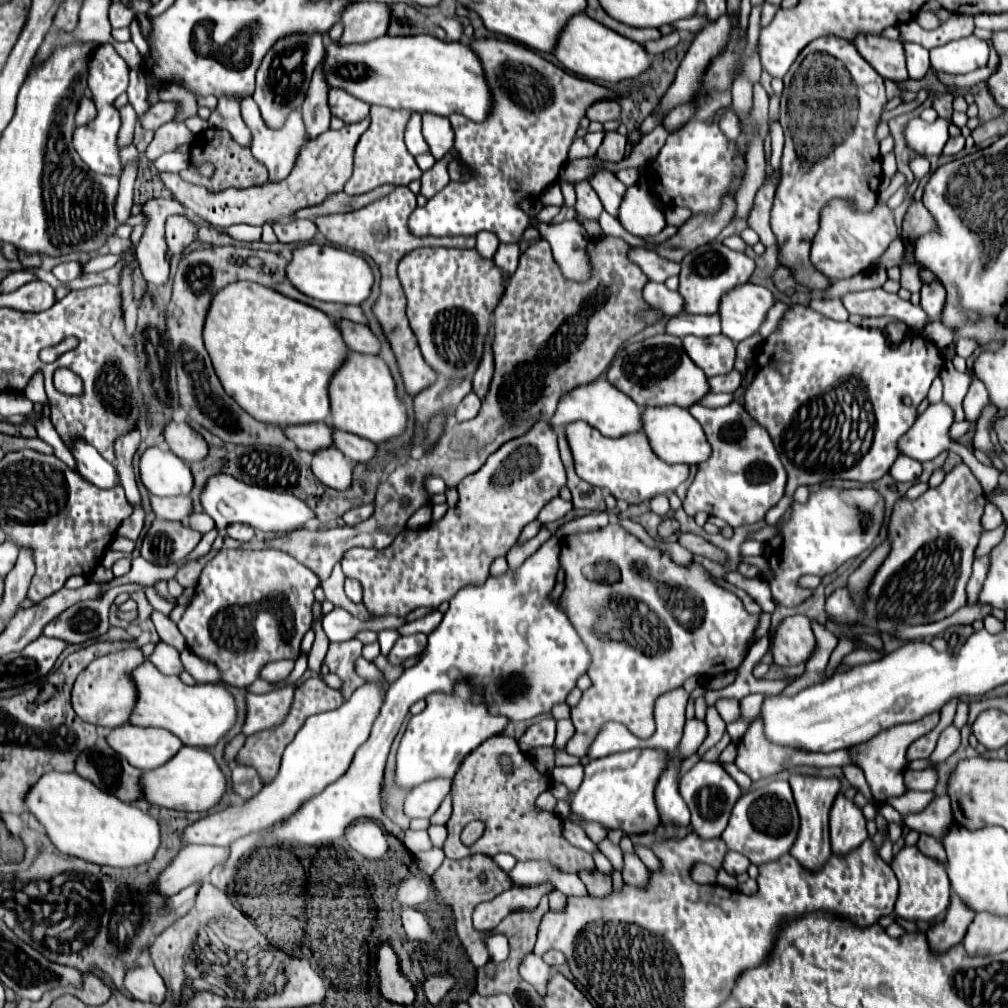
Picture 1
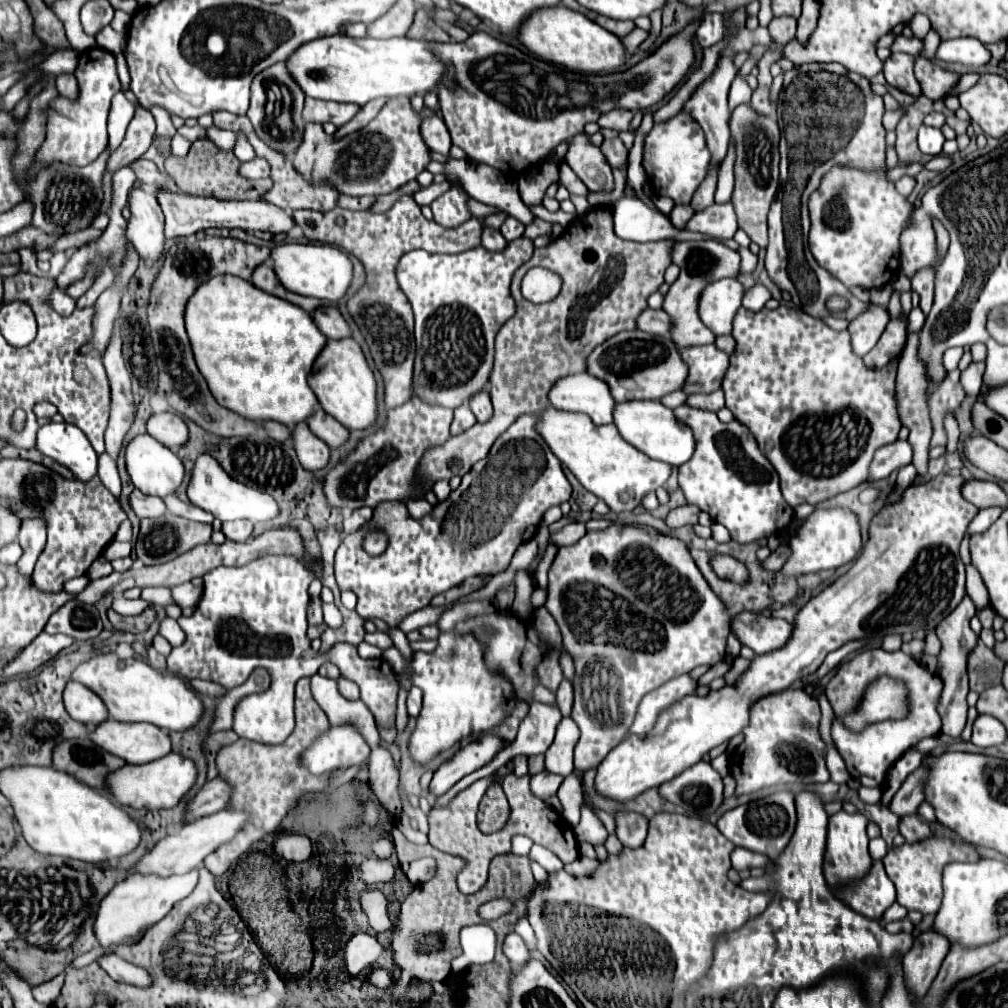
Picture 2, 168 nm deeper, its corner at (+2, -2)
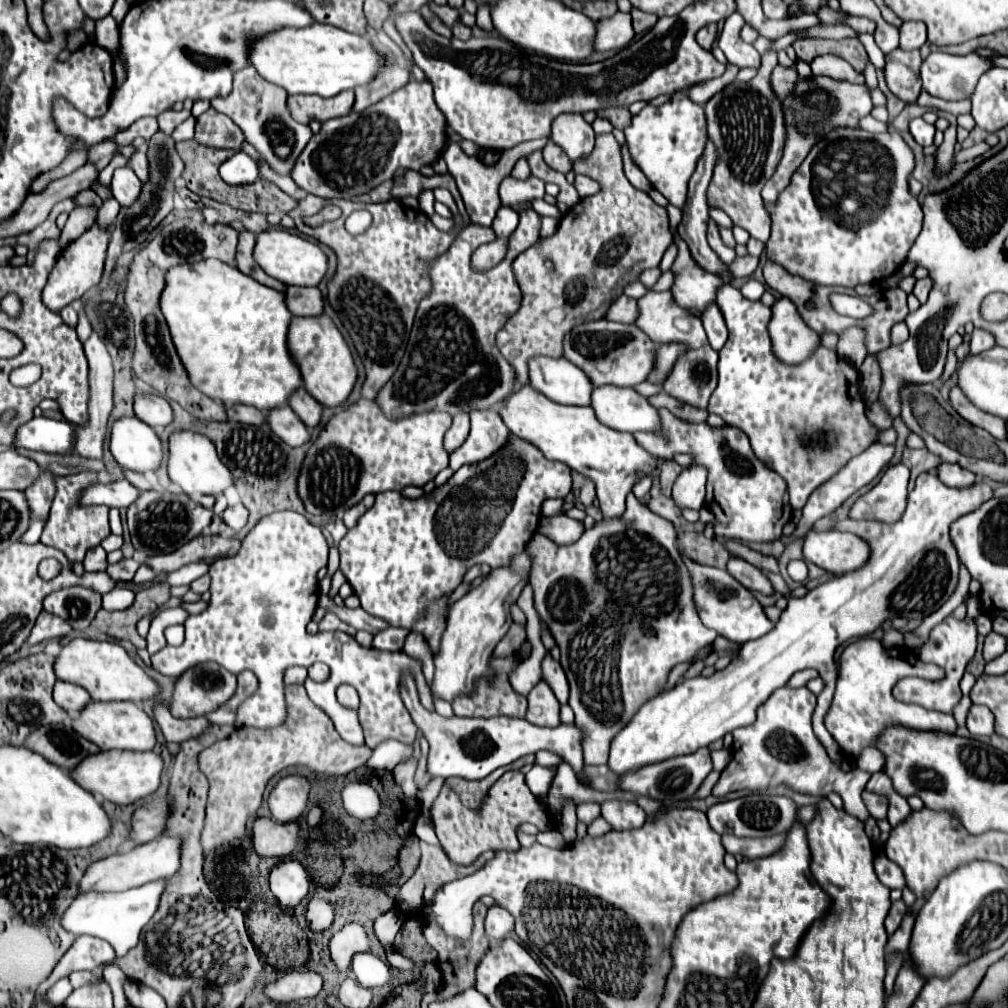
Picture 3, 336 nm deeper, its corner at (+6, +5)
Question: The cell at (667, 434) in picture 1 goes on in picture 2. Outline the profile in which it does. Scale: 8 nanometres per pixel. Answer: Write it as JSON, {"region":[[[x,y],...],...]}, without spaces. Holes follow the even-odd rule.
{"region":[[[640,400],[640,402],[620,402],[614,410],[614,426],[618,428],[620,436],[628,440],[634,448],[644,452],[646,456],[672,464],[682,466],[694,454],[694,436],[688,426],[676,420],[674,412],[660,402],[654,400]]]}

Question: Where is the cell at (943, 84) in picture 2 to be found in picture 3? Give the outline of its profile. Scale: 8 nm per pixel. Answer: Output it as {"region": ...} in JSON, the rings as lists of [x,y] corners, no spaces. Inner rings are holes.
{"region":[[[930,53],[922,67],[920,77],[924,89],[932,97],[946,101],[968,99],[978,83],[978,77],[990,69],[990,65],[980,55],[948,55],[948,53]]]}

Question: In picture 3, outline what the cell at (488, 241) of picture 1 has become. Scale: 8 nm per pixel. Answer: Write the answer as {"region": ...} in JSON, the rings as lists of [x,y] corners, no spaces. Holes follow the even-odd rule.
{"region":[[[506,177],[500,183],[500,201],[504,207],[530,205],[534,199],[542,197],[544,197],[544,181],[540,181],[538,177],[530,177],[526,181]]]}

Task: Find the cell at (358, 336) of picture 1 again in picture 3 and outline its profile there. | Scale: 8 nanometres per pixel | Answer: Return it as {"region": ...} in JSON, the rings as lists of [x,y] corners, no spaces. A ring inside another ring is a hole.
{"region":[[[288,287],[286,303],[296,317],[318,317],[324,313],[324,301],[318,287]]]}

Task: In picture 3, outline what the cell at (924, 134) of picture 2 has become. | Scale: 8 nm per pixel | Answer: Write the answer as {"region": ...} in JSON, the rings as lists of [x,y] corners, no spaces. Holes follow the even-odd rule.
{"region":[[[918,117],[918,119],[912,119],[912,121],[910,121],[910,133],[912,133],[912,137],[914,137],[914,141],[916,141],[918,145],[926,147],[926,145],[932,145],[936,127],[930,125],[930,123],[926,123],[922,117]]]}

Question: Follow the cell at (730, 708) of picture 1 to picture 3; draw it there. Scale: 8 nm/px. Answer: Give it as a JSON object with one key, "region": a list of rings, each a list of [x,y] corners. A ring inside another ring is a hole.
{"region":[[[806,687],[776,689],[768,701],[758,707],[758,719],[742,729],[736,729],[732,745],[732,761],[722,771],[712,795],[722,797],[738,789],[768,789],[776,785],[788,785],[798,793],[828,795],[838,793],[844,801],[844,811],[850,811],[858,819],[866,819],[868,811],[860,799],[870,773],[862,769],[842,771],[838,769],[818,737],[812,731],[812,713],[816,707],[816,695]]]}

